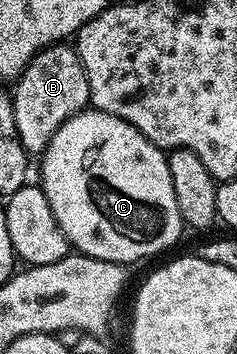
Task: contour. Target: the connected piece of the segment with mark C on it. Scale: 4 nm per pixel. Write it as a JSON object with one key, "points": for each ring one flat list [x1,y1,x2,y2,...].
{"points":[[85,107,74,114,50,139,40,161,38,185,43,189,58,227,75,252,103,261,140,261,168,249,180,237,182,222,178,199,174,199,174,183,170,183,170,167,165,150,159,149,142,131,118,119,118,115]]}

